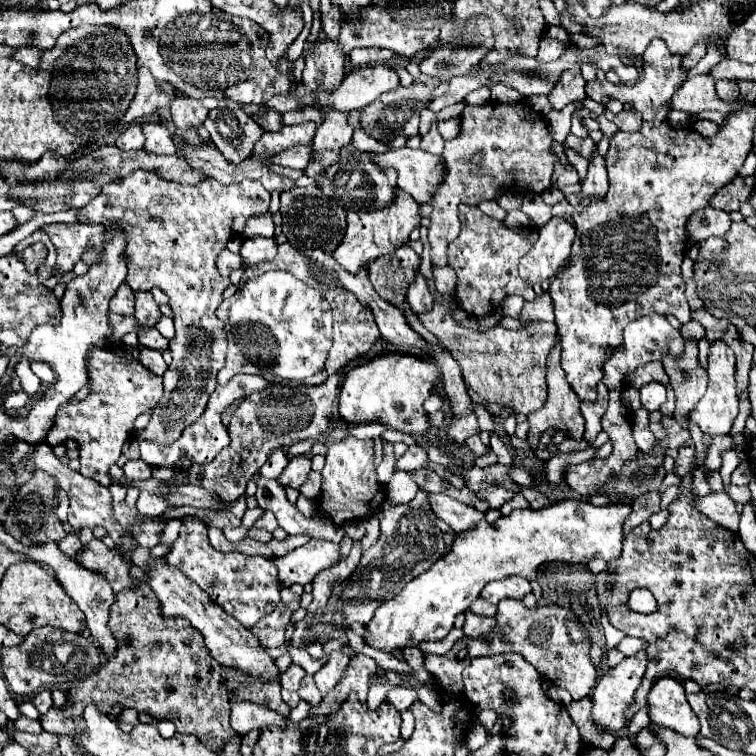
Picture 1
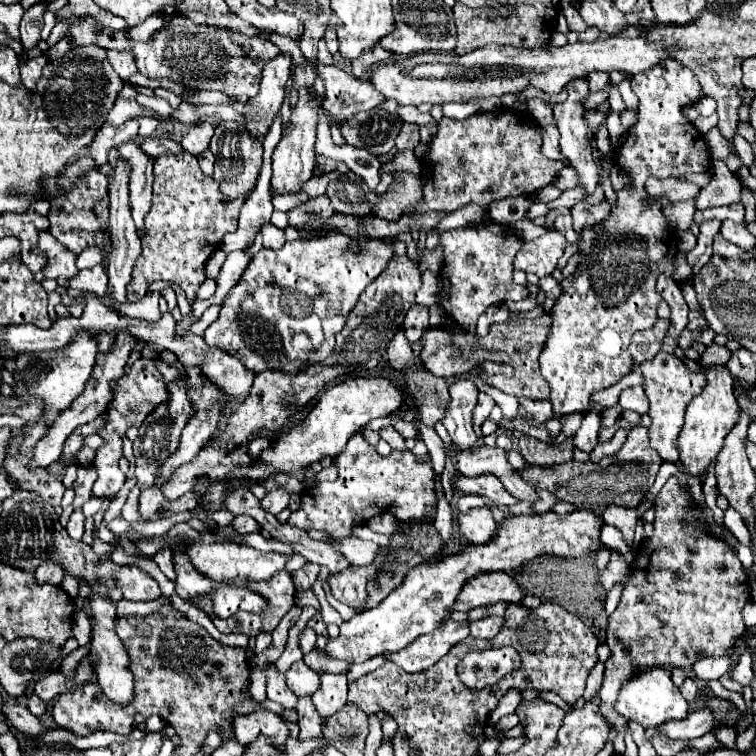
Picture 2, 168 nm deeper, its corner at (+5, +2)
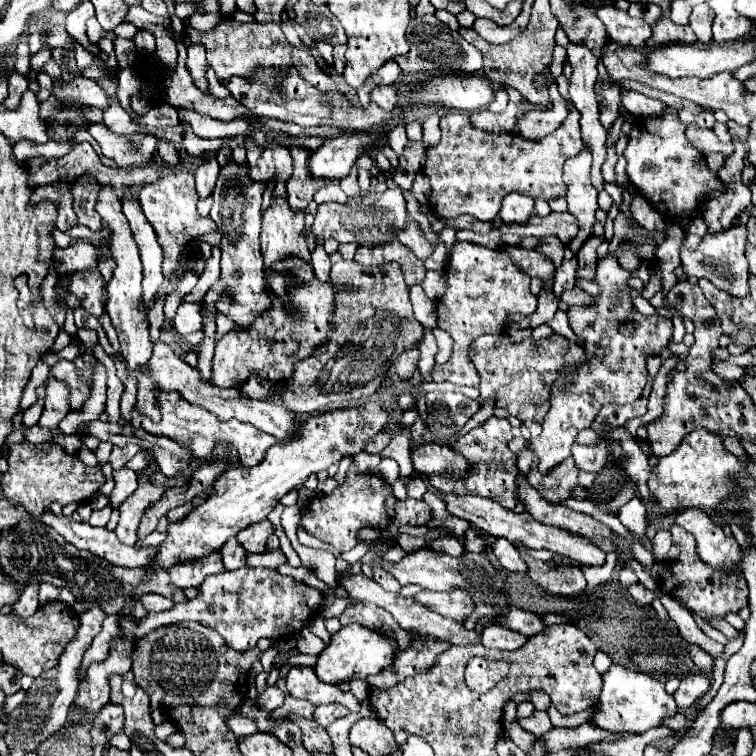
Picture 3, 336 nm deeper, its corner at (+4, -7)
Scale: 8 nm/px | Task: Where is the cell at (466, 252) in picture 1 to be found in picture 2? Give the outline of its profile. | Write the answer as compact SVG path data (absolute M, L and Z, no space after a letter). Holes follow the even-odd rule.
M498 223L450 229L442 233L440 245L444 249L444 267L440 273L440 305L456 325L464 327L466 333L476 333L476 321L490 305L520 301L528 297L528 289L512 281L512 261L522 247L522 241L514 229Z

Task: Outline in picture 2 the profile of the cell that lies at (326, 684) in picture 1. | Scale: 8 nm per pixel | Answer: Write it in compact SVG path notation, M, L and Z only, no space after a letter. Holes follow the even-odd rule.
M322 673L320 681L322 685L312 695L312 703L320 713L320 717L332 717L346 705L348 681L346 675L332 675L332 673Z

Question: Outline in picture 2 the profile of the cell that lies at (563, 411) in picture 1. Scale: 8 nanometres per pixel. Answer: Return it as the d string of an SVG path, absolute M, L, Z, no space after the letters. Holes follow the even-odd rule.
M520 437L518 445L520 445L520 453L524 455L526 463L530 463L530 465L550 469L550 467L562 465L562 463L568 463L574 459L572 439L566 439L564 443L560 443L558 449L548 443L540 443L538 439L532 439L532 437Z

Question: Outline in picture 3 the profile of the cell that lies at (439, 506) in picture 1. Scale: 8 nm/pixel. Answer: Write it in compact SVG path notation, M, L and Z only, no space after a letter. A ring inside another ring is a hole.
M495 538L495 544L491 546L493 554L497 556L499 564L507 570L517 570L517 572L525 572L527 566L525 562L519 558L515 546L509 542L509 540L503 540L503 538Z

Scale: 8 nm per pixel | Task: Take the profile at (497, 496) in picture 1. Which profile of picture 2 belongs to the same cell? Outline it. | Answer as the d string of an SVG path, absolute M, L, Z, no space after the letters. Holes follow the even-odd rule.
M456 475L454 487L460 489L462 493L482 495L490 503L500 505L500 507L508 507L508 505L516 503L516 499L502 487L502 483L498 479L494 479L494 475L480 475L480 477L470 477L470 479Z

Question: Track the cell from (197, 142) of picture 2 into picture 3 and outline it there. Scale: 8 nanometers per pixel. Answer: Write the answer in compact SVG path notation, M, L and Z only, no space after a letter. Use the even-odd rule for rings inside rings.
M209 152L209 156L203 158L201 166L197 166L195 170L195 180L197 180L197 192L201 198L209 196L215 188L217 182L217 174L219 174L219 164L213 152Z

